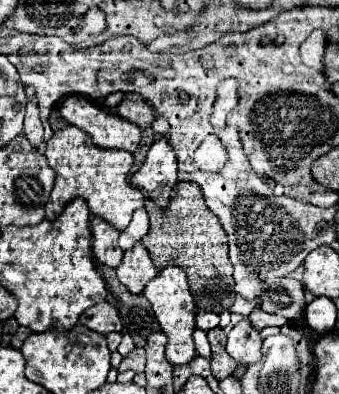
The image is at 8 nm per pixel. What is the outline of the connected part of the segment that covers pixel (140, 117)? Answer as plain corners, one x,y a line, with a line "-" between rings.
135,93
125,95
125,97
121,99
121,103
115,107
115,113
117,113
121,119
131,121
131,123
135,123
135,125
141,127
141,129
147,129
147,127
153,123
153,119
155,119
151,105
145,103
145,101
143,101
139,95
135,95

